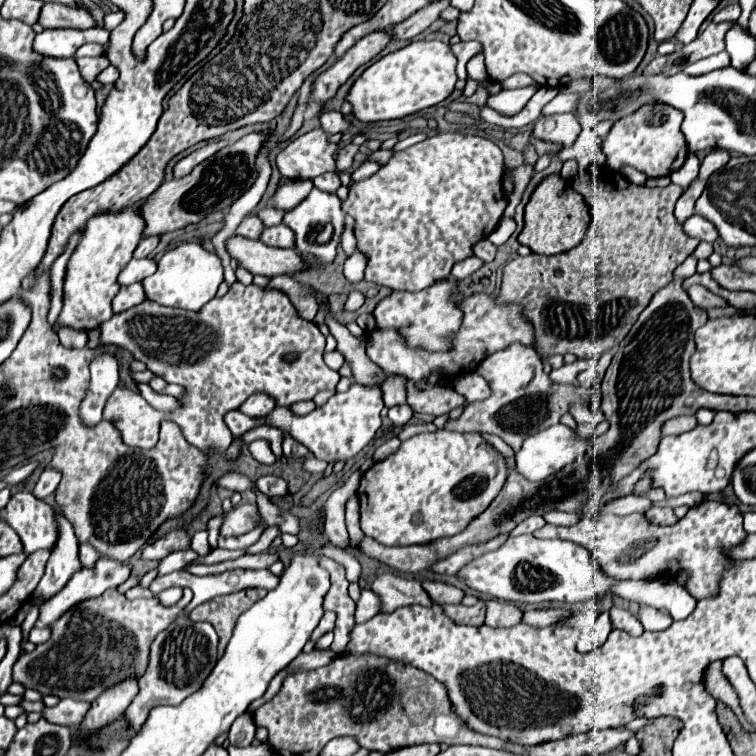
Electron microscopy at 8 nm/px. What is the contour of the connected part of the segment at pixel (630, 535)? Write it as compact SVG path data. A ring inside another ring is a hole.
M704 500L688 510L674 526L656 526L646 520L644 514L600 514L600 518L582 518L574 526L556 528L546 524L536 530L538 538L560 538L584 546L592 552L592 558L604 568L606 574L618 580L644 580L644 578L676 578L686 576L684 588L696 598L716 596L720 590L722 574L728 566L738 564L726 552L740 546L748 532L742 526L742 512L736 504Z

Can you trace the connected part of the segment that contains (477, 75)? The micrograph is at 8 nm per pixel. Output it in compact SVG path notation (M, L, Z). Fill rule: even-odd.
M482 52L472 56L472 60L468 62L468 78L474 78L480 82L484 82L488 78L488 74L484 72L484 54Z

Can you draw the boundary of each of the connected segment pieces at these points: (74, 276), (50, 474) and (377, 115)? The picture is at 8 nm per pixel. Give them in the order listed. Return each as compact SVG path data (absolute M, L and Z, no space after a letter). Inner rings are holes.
M140 204L130 206L120 214L98 214L88 220L86 230L82 232L82 238L68 262L64 278L64 308L54 328L68 326L74 330L90 332L92 328L98 328L102 322L112 318L112 300L122 288L118 284L118 274L130 262L144 230L144 220L138 212L138 206Z
M44 468L42 474L40 474L40 478L38 478L38 482L36 482L36 486L34 486L34 496L36 496L36 498L46 498L46 496L50 496L50 494L58 488L60 478L62 478L62 474L60 474L58 470L54 470L54 468Z
M412 40L408 46L382 56L368 66L350 88L346 100L354 106L354 116L362 122L394 120L442 102L456 84L456 56L440 40Z

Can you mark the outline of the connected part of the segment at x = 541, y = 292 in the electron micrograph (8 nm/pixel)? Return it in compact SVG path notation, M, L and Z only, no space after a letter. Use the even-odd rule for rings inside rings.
M600 166L580 170L574 178L574 188L584 196L590 208L590 224L584 240L572 250L554 256L516 256L504 266L500 294L496 298L496 304L520 304L522 316L528 318L528 324L534 324L534 348L542 360L548 360L554 354L564 356L566 352L572 352L578 358L596 360L604 352L618 348L652 296L672 282L674 268L698 246L698 240L684 234L674 216L674 206L682 194L682 188L676 184L668 184L666 188L636 186L628 184L620 172Z

